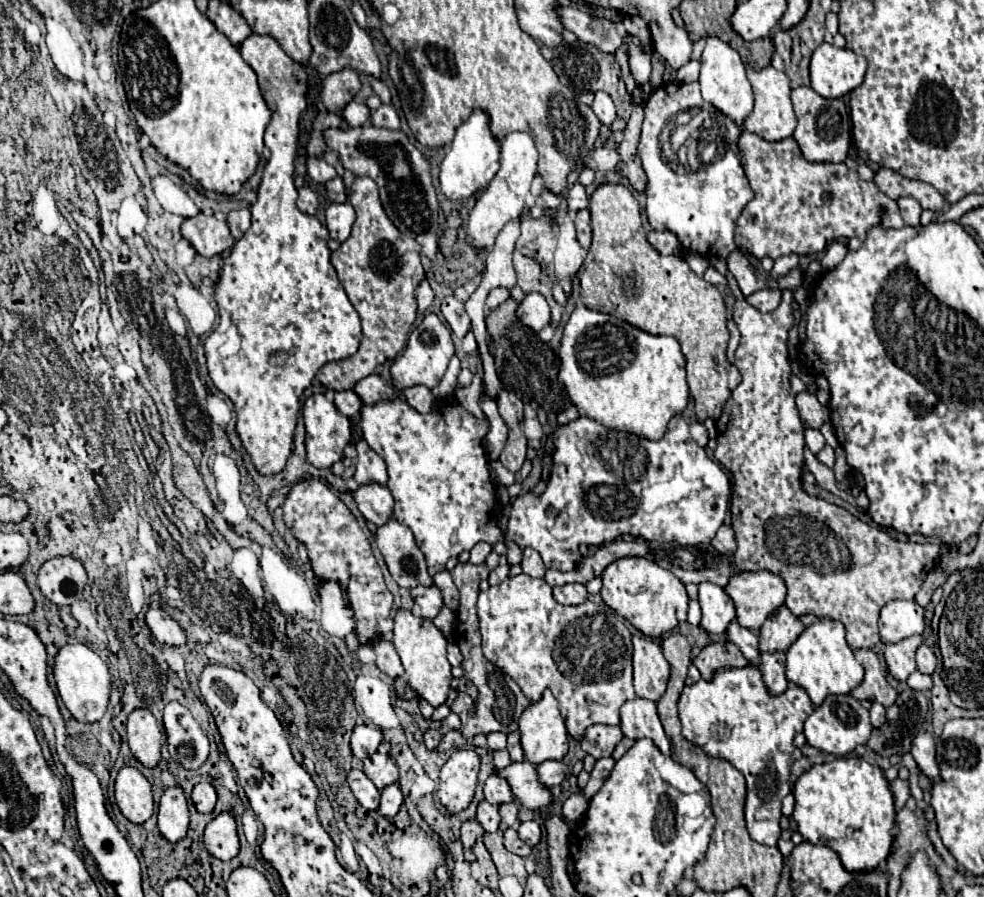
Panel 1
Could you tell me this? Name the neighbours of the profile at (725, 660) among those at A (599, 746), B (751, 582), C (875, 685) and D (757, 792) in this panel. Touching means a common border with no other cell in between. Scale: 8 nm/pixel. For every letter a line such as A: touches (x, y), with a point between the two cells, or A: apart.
A: apart
B: apart
C: apart
D: touches (725, 669)

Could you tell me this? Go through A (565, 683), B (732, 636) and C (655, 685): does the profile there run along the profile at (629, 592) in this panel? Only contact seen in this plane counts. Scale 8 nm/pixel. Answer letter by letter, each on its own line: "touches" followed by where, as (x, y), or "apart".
A: touches (616, 613)
B: apart
C: touches (646, 635)

